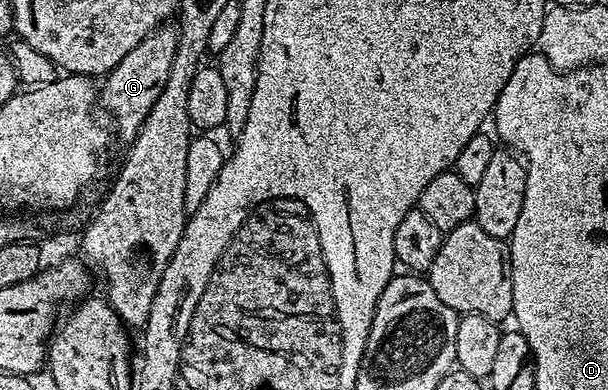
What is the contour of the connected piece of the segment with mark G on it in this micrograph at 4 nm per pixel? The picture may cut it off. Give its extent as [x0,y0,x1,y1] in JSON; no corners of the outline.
[98,25,178,141]

